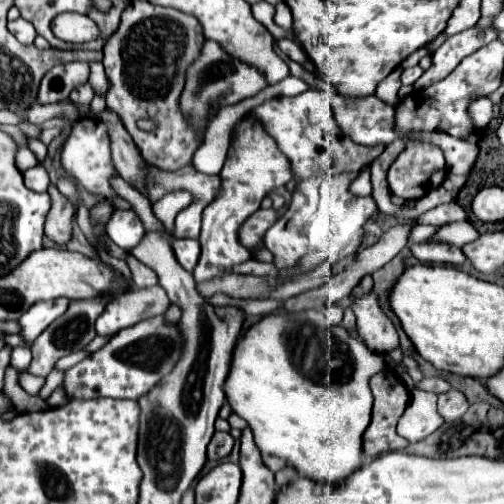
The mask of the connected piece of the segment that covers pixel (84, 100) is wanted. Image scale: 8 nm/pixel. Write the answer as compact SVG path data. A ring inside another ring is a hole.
M89 80L77 88L73 88L71 96L69 96L73 102L81 102L81 104L89 104L93 100L93 88L89 84Z

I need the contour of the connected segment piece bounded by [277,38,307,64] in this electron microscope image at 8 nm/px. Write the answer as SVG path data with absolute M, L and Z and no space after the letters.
M283 38L283 40L279 40L277 44L279 44L279 48L281 48L291 60L295 60L295 62L299 62L299 64L305 64L305 62L307 62L307 54L303 52L303 48L301 48L295 40Z

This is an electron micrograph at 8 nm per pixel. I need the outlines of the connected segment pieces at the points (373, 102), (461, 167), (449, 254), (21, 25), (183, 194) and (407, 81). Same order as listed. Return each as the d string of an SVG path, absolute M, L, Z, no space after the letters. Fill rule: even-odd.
M335 94L331 98L331 108L339 128L357 144L377 146L389 144L397 138L393 132L393 106L377 96L367 96L347 104L347 100Z
M419 132L413 134L413 137L437 144L443 150L447 166L449 166L447 168L449 174L467 176L471 172L471 168L475 166L475 162L477 162L477 154L479 154L479 146L477 144L453 138L453 136L443 134L443 132Z
M423 242L423 244L413 244L411 252L423 264L465 264L467 262L461 248L451 244Z
M17 18L17 20L9 22L9 30L11 30L11 32L15 34L15 38L17 38L19 42L23 42L23 44L33 44L33 40L35 40L35 36L37 36L33 24L27 22L27 20L23 20L23 18Z
M175 190L175 192L169 192L161 200L155 202L153 214L171 232L173 230L173 220L177 216L177 212L181 212L183 208L187 208L191 202L193 202L193 194L191 192L187 192L187 190Z
M413 66L413 68L405 68L403 70L403 74L401 74L401 82L405 84L405 86L411 86L411 84L415 84L417 82L417 78L423 74L423 70L421 70L421 66Z

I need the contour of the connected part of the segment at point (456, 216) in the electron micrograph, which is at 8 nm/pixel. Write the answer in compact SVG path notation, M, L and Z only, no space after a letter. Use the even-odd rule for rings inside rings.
M449 202L449 204L441 204L441 206L435 206L431 210L427 210L425 214L421 214L417 218L419 224L433 224L433 226L441 226L445 222L453 222L453 220L465 220L465 210L455 204L455 202Z

